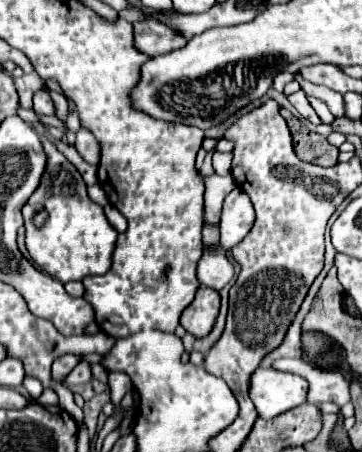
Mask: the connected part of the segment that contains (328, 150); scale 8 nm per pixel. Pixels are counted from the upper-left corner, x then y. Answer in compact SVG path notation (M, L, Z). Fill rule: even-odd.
M280 109L282 117L288 121L288 127L292 131L292 143L294 143L294 151L296 155L306 161L306 163L314 163L314 165L322 165L322 167L332 167L338 163L338 147L330 145L326 141L326 137L308 131L306 125L302 125L288 109Z

